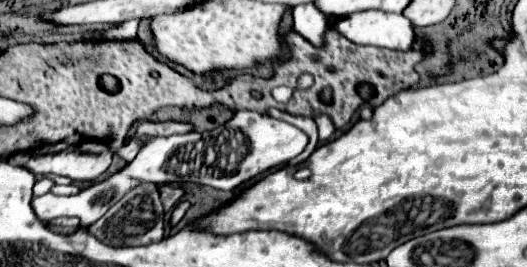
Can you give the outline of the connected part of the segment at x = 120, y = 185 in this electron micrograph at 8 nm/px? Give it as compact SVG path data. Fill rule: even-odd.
M239 110L231 120L217 126L211 132L189 132L189 134L175 134L175 136L133 136L143 138L143 144L135 159L121 171L108 179L96 181L77 196L57 196L51 192L43 196L35 196L31 206L41 222L51 222L59 216L77 216L81 226L91 226L99 220L129 188L140 182L153 184L171 184L171 182L185 182L185 178L193 178L195 184L211 186L217 190L233 190L235 186L259 176L261 172L283 166L295 156L299 156L305 146L309 144L309 136L271 116Z

